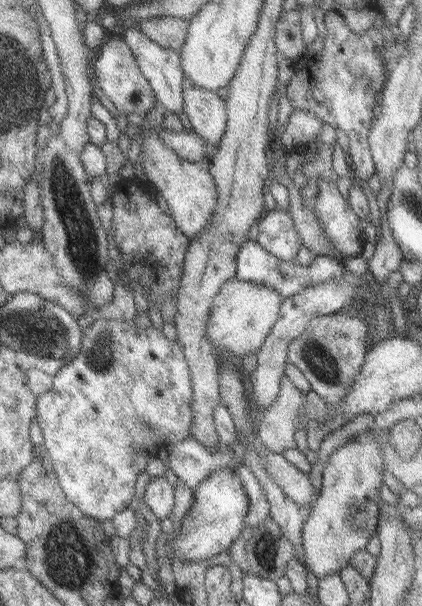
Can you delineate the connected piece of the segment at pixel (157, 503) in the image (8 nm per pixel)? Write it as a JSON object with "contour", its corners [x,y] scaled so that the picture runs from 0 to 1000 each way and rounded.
{"contour":[[[389,785],[360,787],[346,800],[339,828],[377,858],[400,853],[415,832],[415,802],[403,800]]]}

